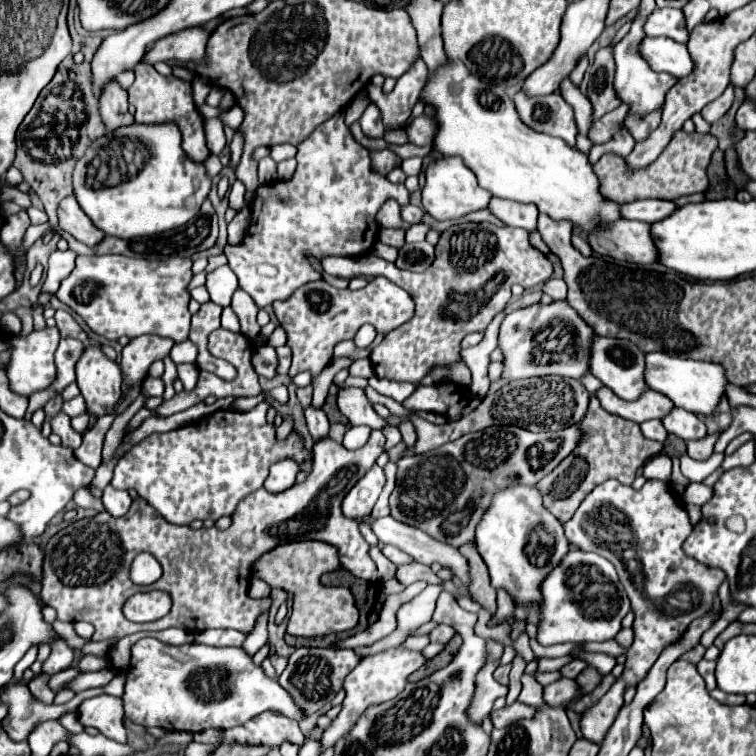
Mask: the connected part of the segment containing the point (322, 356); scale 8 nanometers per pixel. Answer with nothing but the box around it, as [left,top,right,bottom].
[272,277,414,379]

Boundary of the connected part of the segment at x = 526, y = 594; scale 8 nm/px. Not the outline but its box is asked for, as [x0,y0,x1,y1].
[476,485,568,623]

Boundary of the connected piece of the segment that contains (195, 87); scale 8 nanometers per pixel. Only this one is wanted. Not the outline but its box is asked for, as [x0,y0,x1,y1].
[192,77,210,105]

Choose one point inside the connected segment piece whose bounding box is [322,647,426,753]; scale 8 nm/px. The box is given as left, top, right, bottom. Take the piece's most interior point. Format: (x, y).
(377, 678)

